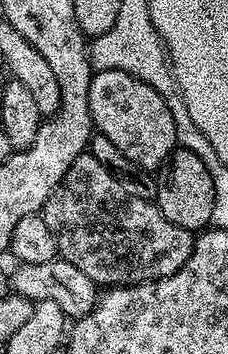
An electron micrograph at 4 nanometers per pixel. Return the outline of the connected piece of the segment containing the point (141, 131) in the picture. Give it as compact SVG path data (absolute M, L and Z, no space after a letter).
M97 71L91 77L88 88L88 112L93 129L99 134L108 136L108 140L112 140L112 144L116 144L116 148L120 148L120 152L124 152L124 156L128 160L132 160L132 164L145 170L157 171L158 167L165 162L166 157L179 145L176 120L172 120L172 112L168 108L164 96L160 92L156 92L156 88L144 84L128 72Z

